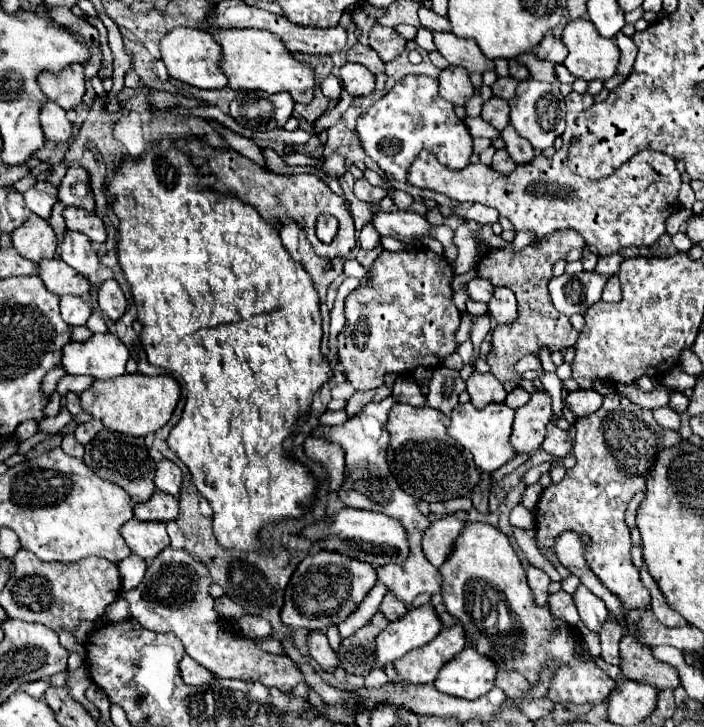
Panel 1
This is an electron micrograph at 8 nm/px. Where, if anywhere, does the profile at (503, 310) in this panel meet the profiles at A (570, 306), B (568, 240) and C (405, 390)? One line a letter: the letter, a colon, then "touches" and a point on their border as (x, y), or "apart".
A: apart
B: touches (516, 301)
C: apart

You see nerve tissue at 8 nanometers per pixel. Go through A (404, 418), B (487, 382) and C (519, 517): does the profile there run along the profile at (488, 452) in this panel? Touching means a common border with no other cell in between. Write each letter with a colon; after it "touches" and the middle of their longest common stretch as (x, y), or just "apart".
A: touches (462, 445)
B: touches (484, 406)
C: apart

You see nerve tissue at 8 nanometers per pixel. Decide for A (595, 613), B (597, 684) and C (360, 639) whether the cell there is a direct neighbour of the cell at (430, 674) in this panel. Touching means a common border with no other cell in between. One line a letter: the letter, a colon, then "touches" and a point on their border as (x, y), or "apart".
A: apart
B: touches (463, 628)
C: apart

